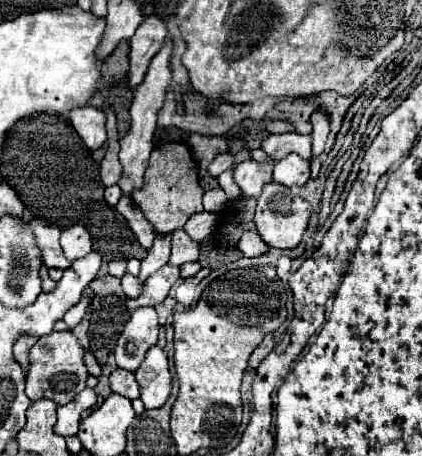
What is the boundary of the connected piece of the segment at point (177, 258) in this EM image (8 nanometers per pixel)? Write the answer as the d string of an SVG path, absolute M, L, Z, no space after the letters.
M177 231L173 233L173 249L171 249L171 257L169 257L169 263L167 265L173 265L173 267L179 267L187 261L197 261L199 257L199 243L191 241L183 231Z

